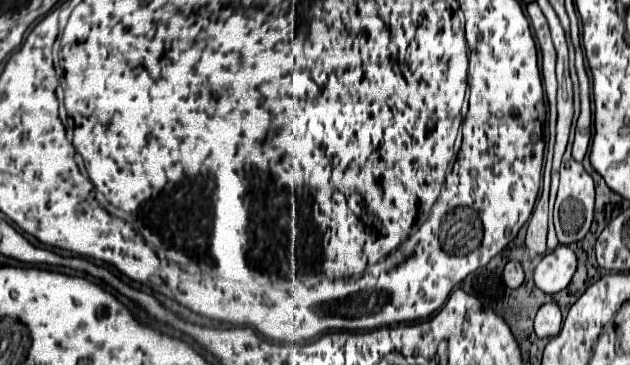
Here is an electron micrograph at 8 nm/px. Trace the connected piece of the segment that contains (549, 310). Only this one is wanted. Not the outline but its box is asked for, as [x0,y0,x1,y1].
[535,303,561,339]

